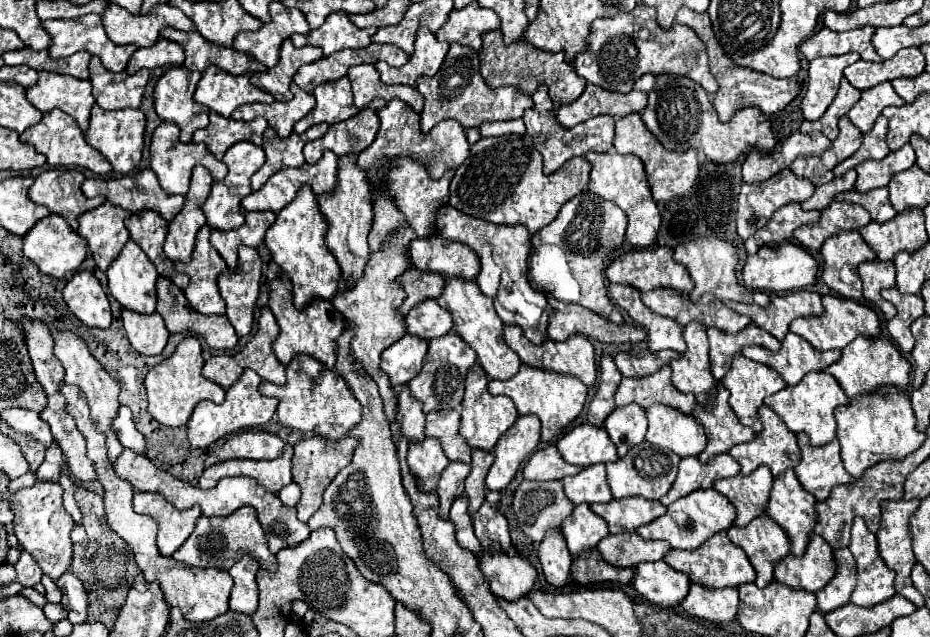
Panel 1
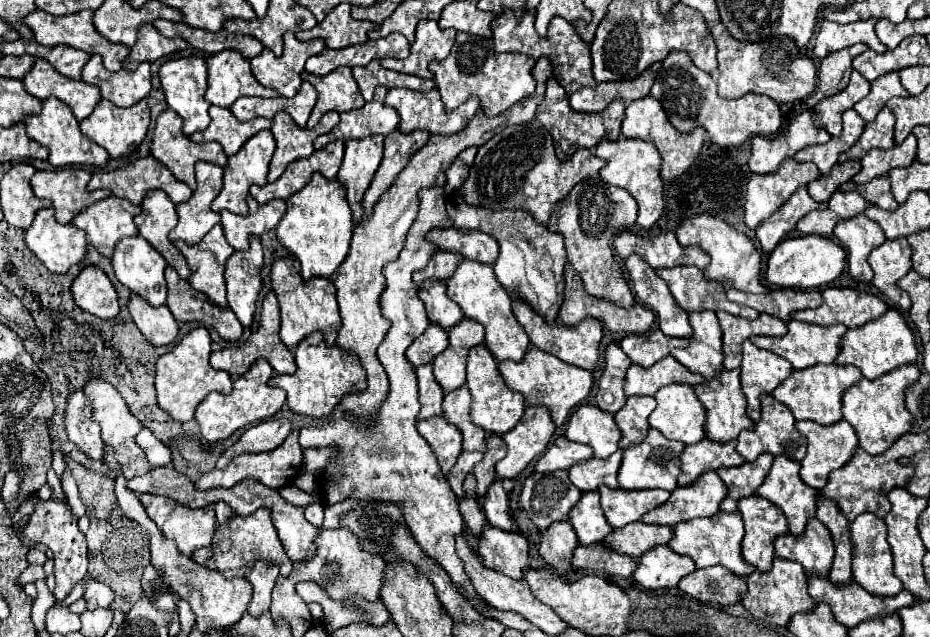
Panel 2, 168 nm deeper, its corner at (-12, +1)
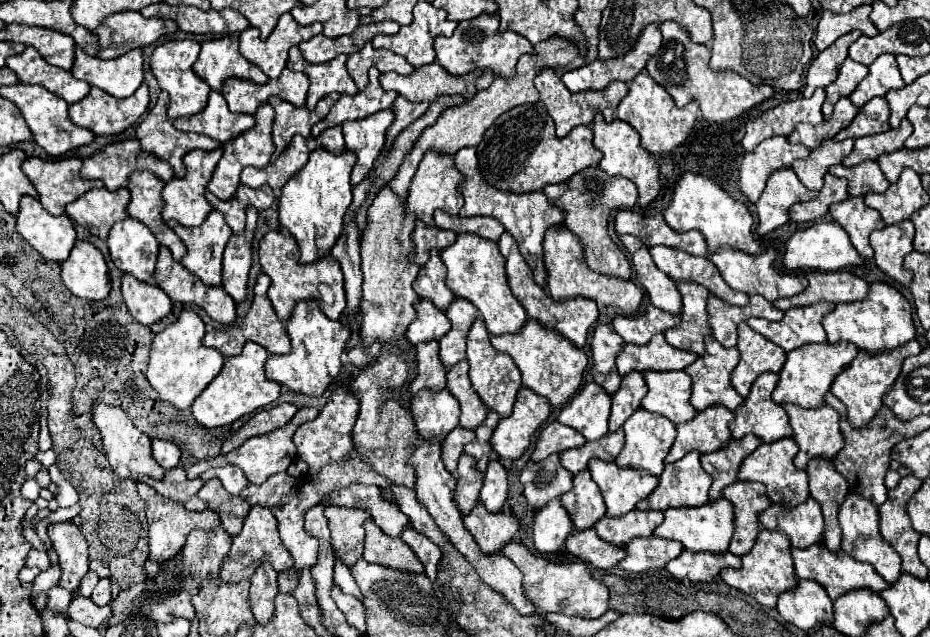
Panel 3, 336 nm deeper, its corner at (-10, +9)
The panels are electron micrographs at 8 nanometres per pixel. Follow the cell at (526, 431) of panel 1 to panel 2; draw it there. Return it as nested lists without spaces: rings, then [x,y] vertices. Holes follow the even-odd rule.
[[[527,407],[515,429],[503,435],[507,455],[497,463],[501,479],[515,479],[531,459],[539,457],[555,433],[555,423],[545,407]]]

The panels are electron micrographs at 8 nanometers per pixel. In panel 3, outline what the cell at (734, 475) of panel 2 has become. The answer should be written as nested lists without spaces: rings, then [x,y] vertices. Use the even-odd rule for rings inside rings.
[[[745,435],[745,439],[733,439],[727,443],[727,447],[721,447],[719,451],[713,451],[711,455],[701,455],[703,469],[713,477],[709,499],[719,499],[721,489],[737,481],[737,471],[741,461],[751,455],[763,441],[755,435]]]

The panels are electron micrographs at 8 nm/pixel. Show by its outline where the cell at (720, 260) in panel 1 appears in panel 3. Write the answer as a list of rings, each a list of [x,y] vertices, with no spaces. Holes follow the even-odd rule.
[[[683,173],[677,179],[673,199],[671,199],[669,207],[663,211],[663,217],[669,227],[675,227],[675,231],[689,231],[689,229],[701,231],[703,237],[707,239],[707,245],[711,247],[711,251],[717,251],[719,247],[725,247],[725,245],[741,249],[751,255],[763,251],[751,233],[753,217],[751,217],[749,207],[745,203],[733,199],[723,187],[719,187],[715,181],[711,181],[703,175]]]

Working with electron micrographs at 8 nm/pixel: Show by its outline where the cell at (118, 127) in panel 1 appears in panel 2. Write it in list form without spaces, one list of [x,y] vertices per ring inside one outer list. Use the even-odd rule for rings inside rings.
[[[101,99],[99,105],[95,107],[95,111],[87,119],[81,121],[81,131],[91,141],[95,141],[99,147],[103,147],[113,159],[121,159],[121,157],[131,155],[145,139],[147,129],[149,129],[149,107],[147,107],[145,99],[129,109],[121,109],[121,107],[113,105],[111,101]]]

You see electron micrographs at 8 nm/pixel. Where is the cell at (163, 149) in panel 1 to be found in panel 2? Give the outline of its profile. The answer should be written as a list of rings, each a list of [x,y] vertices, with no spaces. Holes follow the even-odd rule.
[[[171,109],[163,111],[157,119],[157,125],[155,125],[155,131],[153,131],[153,143],[151,143],[151,155],[161,161],[173,175],[175,179],[187,183],[191,189],[195,189],[195,163],[197,161],[211,161],[219,167],[225,169],[225,163],[227,163],[227,155],[223,153],[223,147],[215,141],[205,141],[205,143],[193,143],[189,137],[183,135],[181,131],[183,127],[183,119],[177,117]]]

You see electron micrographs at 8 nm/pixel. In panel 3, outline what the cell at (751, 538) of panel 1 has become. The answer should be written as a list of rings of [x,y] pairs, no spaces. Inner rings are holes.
[[[735,481],[727,485],[721,495],[735,507],[735,531],[731,537],[729,551],[735,555],[745,555],[751,551],[759,533],[759,511],[771,505],[763,483],[757,481]]]

